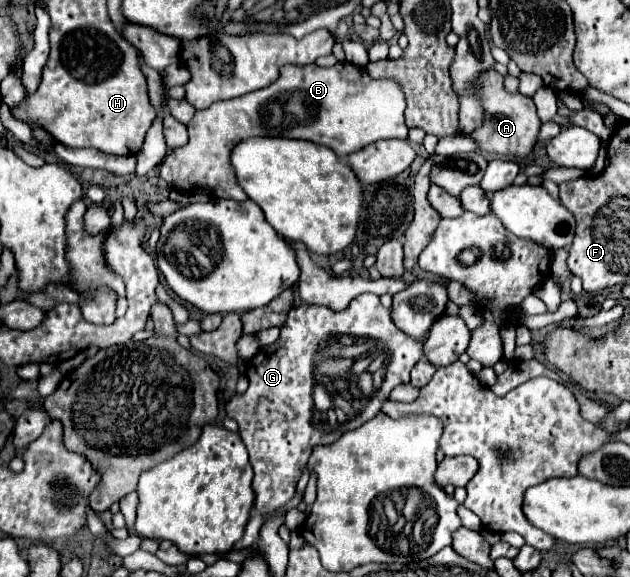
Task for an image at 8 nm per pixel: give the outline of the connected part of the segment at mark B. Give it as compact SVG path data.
M338 62L330 68L320 68L316 64L288 64L282 68L280 78L274 84L240 98L214 102L206 110L198 110L188 122L188 144L172 150L162 160L160 176L182 192L204 188L214 198L232 198L242 202L248 200L248 196L238 186L234 166L230 164L230 152L242 140L252 136L302 138L328 146L342 158L376 140L408 138L404 108L404 92L396 80L374 80L364 68L350 62Z

